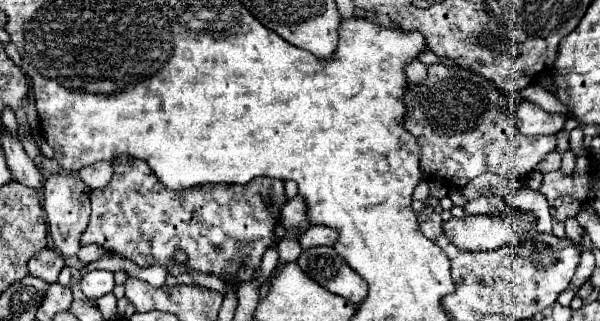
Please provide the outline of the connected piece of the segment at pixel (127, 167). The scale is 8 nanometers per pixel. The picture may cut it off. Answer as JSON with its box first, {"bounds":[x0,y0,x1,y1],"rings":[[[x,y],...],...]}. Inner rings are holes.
{"bounds":[80,154,284,284],"rings":[[[122,154],[114,158],[114,176],[108,186],[90,192],[92,214],[88,228],[82,234],[80,244],[98,244],[108,252],[116,252],[138,266],[154,266],[160,264],[168,270],[168,274],[178,276],[188,270],[200,270],[206,274],[214,274],[230,284],[240,284],[254,276],[254,270],[260,264],[264,250],[278,242],[274,234],[274,226],[278,224],[278,210],[284,204],[284,182],[274,178],[254,178],[248,184],[204,184],[194,186],[184,192],[172,192],[160,184],[150,166],[144,160]],[[182,250],[186,252],[186,262],[176,262],[174,254]]]}

